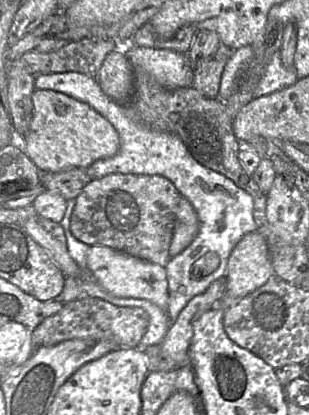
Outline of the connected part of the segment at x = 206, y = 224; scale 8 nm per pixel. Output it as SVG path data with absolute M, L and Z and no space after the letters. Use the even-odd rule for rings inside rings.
M78 72L38 74L35 76L35 88L63 93L88 104L108 120L117 131L120 139L118 152L110 158L96 161L86 169L92 180L110 174L163 176L171 181L180 195L192 204L198 215L197 236L184 251L171 258L165 266L168 285L167 313L148 300L119 298L102 288L106 296L105 302L117 307L138 307L147 313L149 324L141 339L140 348L146 349L159 345L171 323L176 321L187 303L193 297L205 292L212 282L225 277L229 256L239 240L245 234L257 230L253 216L253 198L231 179L198 163L177 135L146 127L135 108L129 104L120 105L111 100L102 92L94 77ZM208 252L216 252L220 264L215 271L204 275L202 264L199 263L195 267L194 264Z

